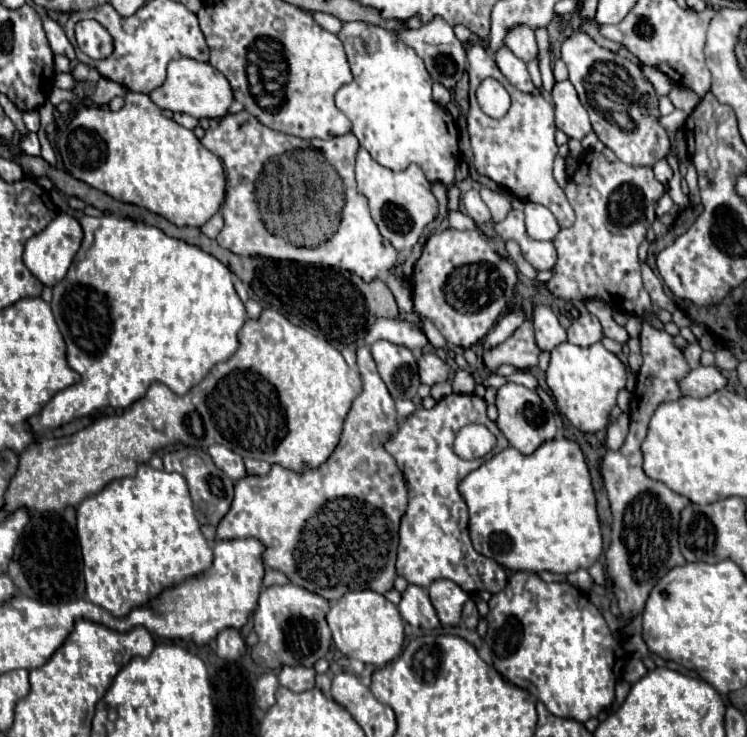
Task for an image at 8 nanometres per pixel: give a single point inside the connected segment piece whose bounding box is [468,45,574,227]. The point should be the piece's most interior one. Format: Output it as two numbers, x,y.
518,151

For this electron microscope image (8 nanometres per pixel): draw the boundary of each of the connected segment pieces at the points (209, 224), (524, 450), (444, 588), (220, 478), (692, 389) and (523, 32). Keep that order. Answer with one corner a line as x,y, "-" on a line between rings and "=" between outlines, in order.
216,213
212,219
208,219
208,221
206,221
206,225
204,225
204,227
200,227
200,231
202,231
204,235
212,237
212,239
220,233
220,229
222,229
222,215
220,215
220,213
=
506,383
498,389
496,395
496,407
498,407
498,421
496,425
500,427
500,431
504,433
504,437
508,439
508,443
512,447
516,447
522,455
530,455
534,453
542,443
552,441
556,437
556,415
544,407
542,399
536,395
536,391
524,387
524,385
516,385
516,383
=
438,579
430,585
430,601
438,613
442,625
458,625
462,605
470,599
466,591
462,591
450,579
=
180,447
180,449
164,453
162,459
164,459
164,469
166,471
176,471
186,479
186,483
190,487
190,497
194,501
196,519
200,521
200,525
218,525
220,519
228,513
230,503
234,499
232,479
222,469
218,469
214,465
214,461
208,457
208,453
202,451
202,449
=
696,367
686,377
678,381
682,395
690,397
706,397
726,385
726,377
718,367
=
520,25
508,31
506,39
504,39
506,47
524,63
538,59
538,43
536,43
536,35
532,29

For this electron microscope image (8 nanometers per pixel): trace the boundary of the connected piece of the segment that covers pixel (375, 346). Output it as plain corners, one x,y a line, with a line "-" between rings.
376,341
370,345
370,351
390,395
394,399
412,399
420,387
416,355
390,341

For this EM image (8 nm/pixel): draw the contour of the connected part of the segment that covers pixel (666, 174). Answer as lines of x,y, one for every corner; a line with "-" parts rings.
662,159
662,161
658,161
658,163
654,165
654,175
656,175
656,179
658,179
662,185
668,185
668,181
672,179
672,167
668,165
666,159

